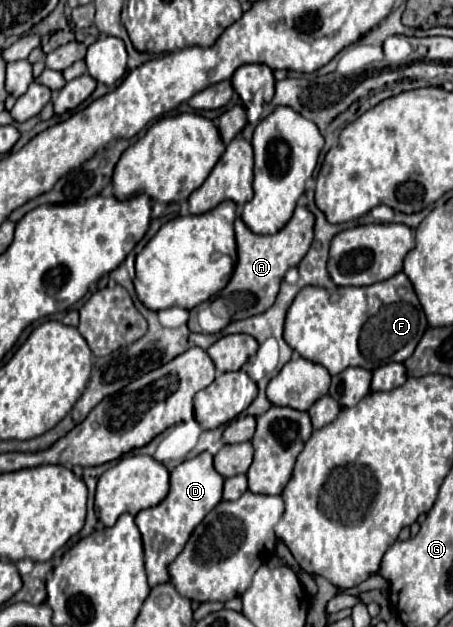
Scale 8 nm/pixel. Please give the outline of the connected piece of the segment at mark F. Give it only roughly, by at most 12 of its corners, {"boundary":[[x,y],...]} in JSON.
{"boundary":[[405,273],[303,287],[283,337],[331,375],[403,363],[427,329]]}

